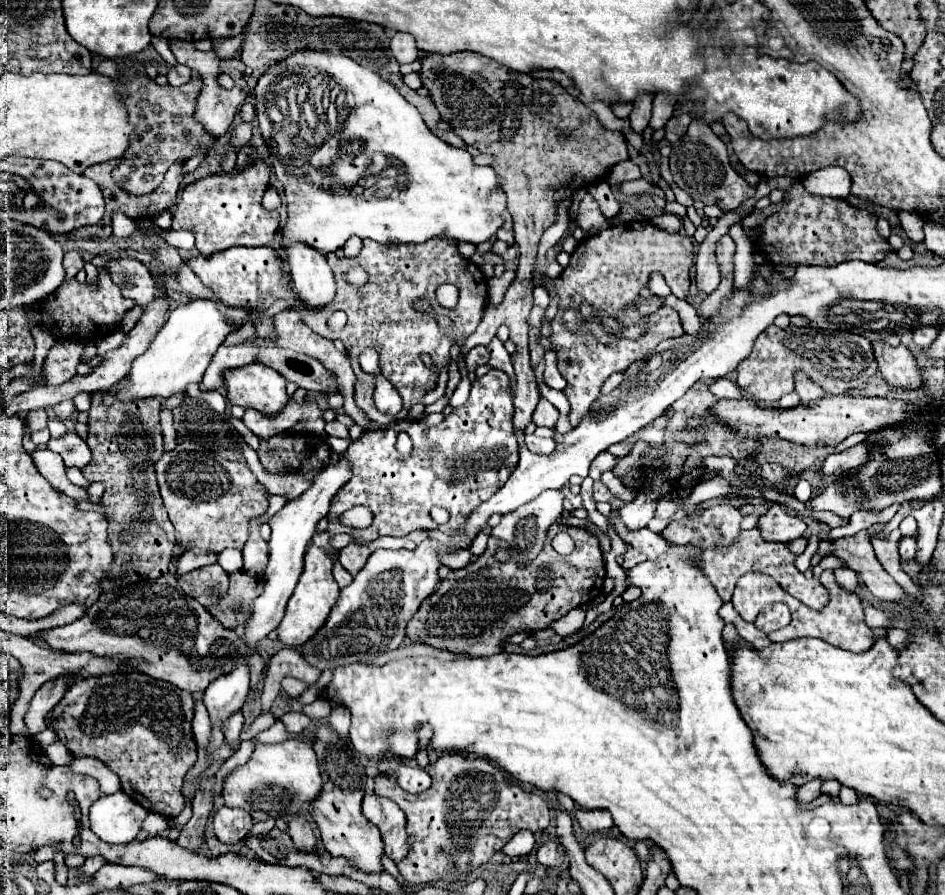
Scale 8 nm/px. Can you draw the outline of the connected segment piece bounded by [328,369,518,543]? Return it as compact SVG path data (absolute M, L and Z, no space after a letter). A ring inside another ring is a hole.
M488 371L484 377L476 379L472 383L470 399L454 409L450 415L444 417L444 421L436 427L428 427L418 421L400 421L382 429L368 429L360 435L358 441L350 443L346 451L346 459L350 465L350 481L338 489L338 493L330 501L330 513L328 513L328 533L350 533L358 541L370 543L382 535L392 535L392 537L404 537L410 531L416 529L440 529L444 533L456 533L464 525L464 517L482 501L486 501L492 493L496 493L510 473L516 469L518 463L518 445L516 445L516 435L512 427L512 415L514 415L514 405L510 397L510 379L502 371ZM404 431L412 437L414 449L406 459L400 459L396 453L396 435ZM356 505L364 505L374 513L374 521L370 527L364 529L354 529L346 527L340 523L340 515ZM432 507L444 507L450 513L450 521L446 525L434 523L430 517Z

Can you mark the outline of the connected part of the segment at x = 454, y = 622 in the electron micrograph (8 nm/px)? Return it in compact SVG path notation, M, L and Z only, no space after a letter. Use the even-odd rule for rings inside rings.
M560 523L552 525L548 529L542 553L528 563L528 573L522 573L514 559L500 563L494 557L498 547L506 545L496 537L490 537L484 555L476 557L462 569L450 571L448 577L440 581L438 589L426 597L426 601L422 601L416 615L408 621L406 637L452 653L494 655L504 649L506 639L514 633L546 629L554 619L560 619L582 603L594 601L602 591L606 571L598 539L582 527L566 527ZM560 531L566 531L576 543L568 557L558 555L552 549L552 539Z

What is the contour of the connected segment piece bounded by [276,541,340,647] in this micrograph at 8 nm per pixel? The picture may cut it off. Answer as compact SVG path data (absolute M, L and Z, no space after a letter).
M328 541L326 547L316 547L310 545L310 549L306 551L306 565L304 565L304 573L300 575L300 581L288 601L286 607L286 615L278 625L278 641L288 645L288 647L296 647L296 645L304 645L304 641L308 641L326 621L326 615L330 613L332 605L336 603L340 589L332 577L332 565L334 565L334 553L336 549L332 547L332 543Z

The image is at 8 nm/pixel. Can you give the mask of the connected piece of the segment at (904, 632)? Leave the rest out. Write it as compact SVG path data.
M890 629L888 631L888 643L902 651L910 643L910 631L908 629Z

